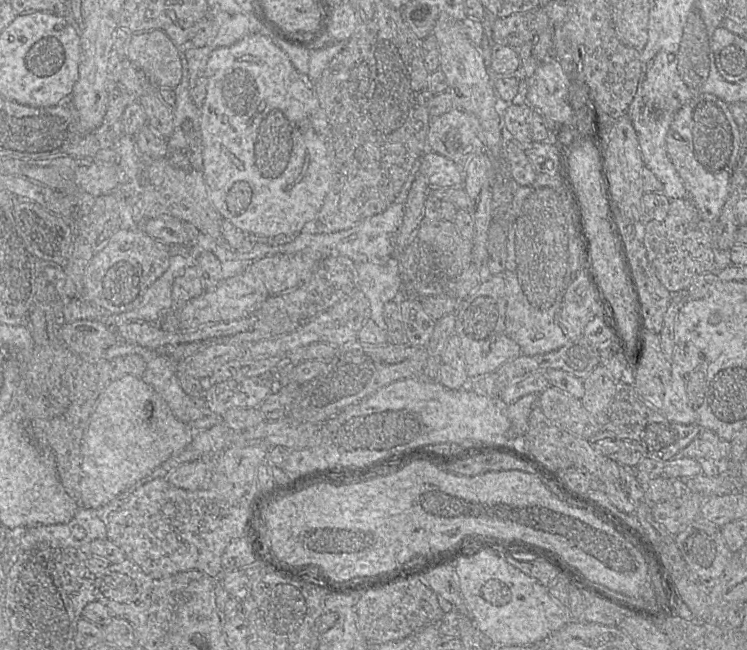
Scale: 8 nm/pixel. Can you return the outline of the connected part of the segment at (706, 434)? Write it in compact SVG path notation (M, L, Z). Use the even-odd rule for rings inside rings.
M702 428L692 442L674 458L692 458L701 465L701 474L718 476L730 467L730 442L721 439L709 429Z

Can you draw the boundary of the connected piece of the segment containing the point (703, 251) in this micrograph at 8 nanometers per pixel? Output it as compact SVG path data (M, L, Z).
M689 198L671 200L662 220L645 223L643 238L645 253L660 283L671 293L686 291L698 275L715 270L714 222L705 221Z

